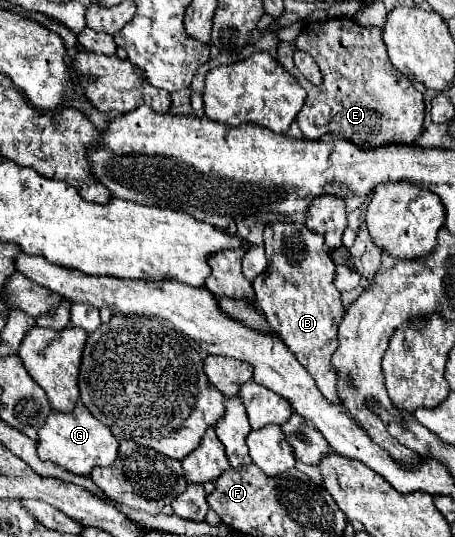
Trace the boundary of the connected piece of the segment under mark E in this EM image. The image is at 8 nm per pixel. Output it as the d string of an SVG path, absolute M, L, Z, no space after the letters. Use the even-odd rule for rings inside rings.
M333 18L323 22L309 22L301 34L295 38L295 42L279 42L277 46L277 62L283 64L307 90L307 102L303 110L297 116L297 124L305 138L321 138L321 134L343 134L349 142L355 142L363 148L375 148L375 146L389 146L389 144L413 144L421 132L423 132L423 118L425 118L425 104L423 94L415 90L413 82L405 76L401 76L389 62L381 30L379 28L365 28L349 18ZM303 50L313 56L313 60L319 64L319 70L323 74L323 86L313 86L305 76L295 68L293 64L293 52Z

